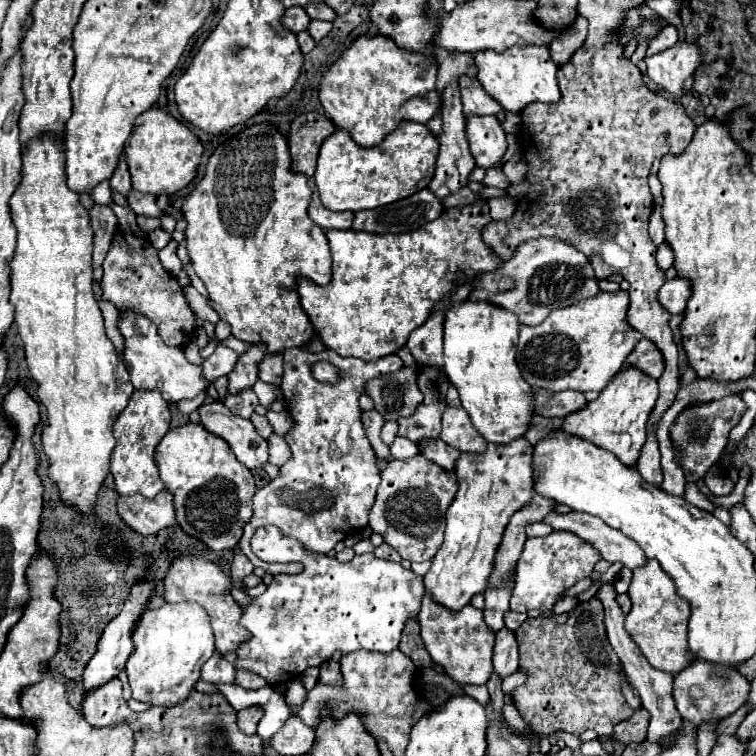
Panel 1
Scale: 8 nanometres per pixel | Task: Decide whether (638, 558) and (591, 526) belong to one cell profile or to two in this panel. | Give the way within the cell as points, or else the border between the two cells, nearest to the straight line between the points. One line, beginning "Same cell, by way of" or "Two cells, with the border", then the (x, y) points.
Same cell, by way of (626, 545)

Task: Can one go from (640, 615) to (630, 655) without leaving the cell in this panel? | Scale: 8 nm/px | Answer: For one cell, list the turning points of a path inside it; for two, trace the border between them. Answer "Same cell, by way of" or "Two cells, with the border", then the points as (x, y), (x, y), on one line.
Two cells, with the border (626, 616), (624, 622), (625, 629), (633, 638), (634, 644), (638, 645), (642, 656), (645, 656), (649, 665), (674, 676)

